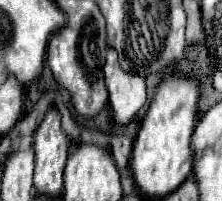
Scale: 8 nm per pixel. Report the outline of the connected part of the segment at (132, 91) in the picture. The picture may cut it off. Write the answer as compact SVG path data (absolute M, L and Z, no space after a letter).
M110 46L106 48L104 76L108 86L108 100L114 110L114 120L118 124L128 124L146 102L144 78L126 74L126 70L120 68L116 52Z

